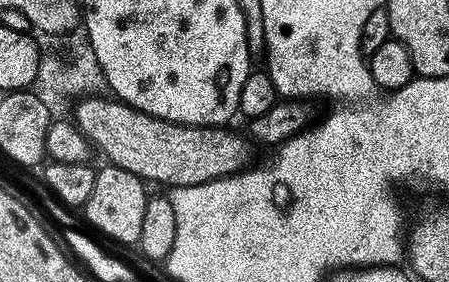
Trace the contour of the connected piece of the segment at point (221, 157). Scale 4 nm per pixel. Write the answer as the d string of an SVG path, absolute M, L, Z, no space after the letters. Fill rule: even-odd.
M86 95L73 108L73 120L78 129L90 140L91 146L106 156L111 165L124 167L132 175L142 178L143 182L159 181L165 187L176 185L203 185L215 181L218 177L231 177L240 173L251 164L252 145L245 136L233 133L230 127L203 127L201 125L177 125L175 121L165 121L159 117L150 117L133 109L124 101L111 99L109 96Z

